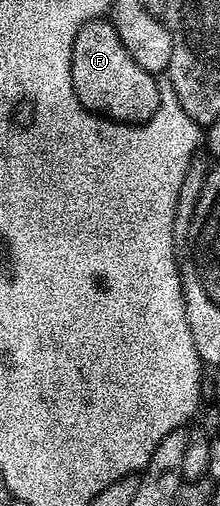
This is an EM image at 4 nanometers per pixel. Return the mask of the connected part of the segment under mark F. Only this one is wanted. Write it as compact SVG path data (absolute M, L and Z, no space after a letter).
M92 17L74 33L72 85L76 89L76 97L80 97L86 108L116 123L144 124L162 103L159 80L132 61L132 53L124 49L120 33L116 33L106 17Z

